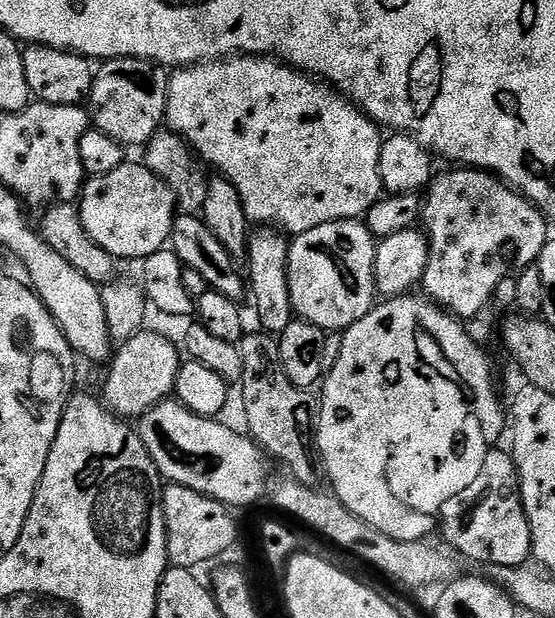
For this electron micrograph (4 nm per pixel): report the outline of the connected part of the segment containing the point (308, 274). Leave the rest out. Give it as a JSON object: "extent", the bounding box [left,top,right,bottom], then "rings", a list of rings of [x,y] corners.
{"extent":[288,219,378,334],"rings":[[[363,219],[335,220],[310,231],[297,233],[288,252],[288,281],[295,315],[330,334],[343,333],[354,326],[354,322],[366,318],[366,314],[378,300],[375,274],[377,245],[377,237],[373,236]]]}

